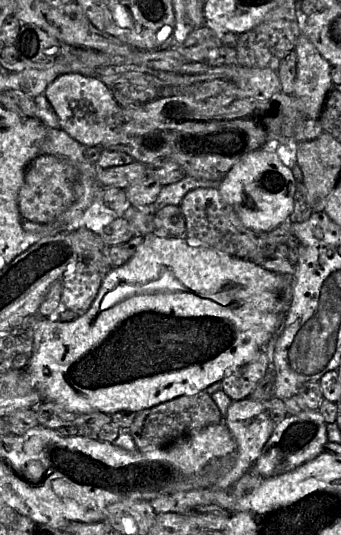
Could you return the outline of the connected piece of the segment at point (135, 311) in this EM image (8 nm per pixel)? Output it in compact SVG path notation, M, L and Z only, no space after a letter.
M148 235L125 264L111 268L103 275L97 296L85 313L67 322L57 322L40 316L31 317L29 328L34 344L26 372L44 401L54 402L65 410L77 414L103 412L112 415L119 411L139 413L180 396L203 392L207 387L221 382L251 362L278 331L283 321L281 294L286 288L286 278L290 277L273 273L251 260L237 258L217 249L193 246L186 238Z

